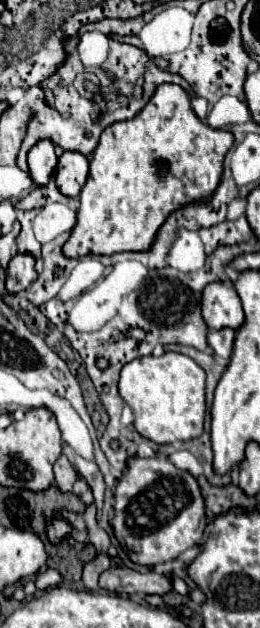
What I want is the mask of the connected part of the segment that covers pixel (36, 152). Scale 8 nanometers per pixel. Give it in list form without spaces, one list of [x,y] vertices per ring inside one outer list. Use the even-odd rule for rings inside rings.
[[[39,141],[37,145],[31,147],[27,155],[29,163],[29,175],[35,185],[43,187],[51,181],[55,167],[57,167],[57,157],[55,157],[55,145],[51,141]]]

